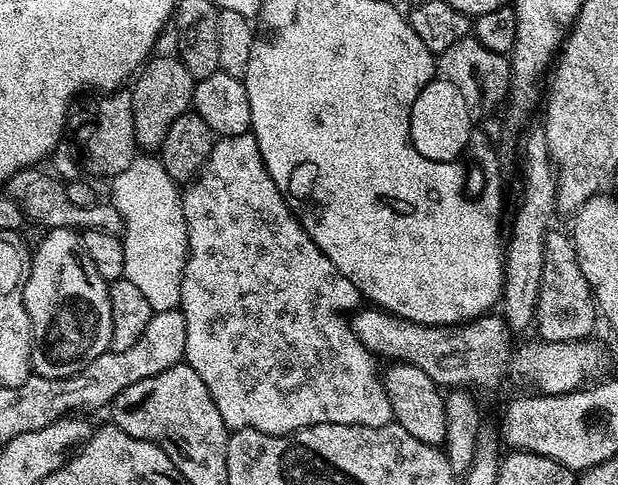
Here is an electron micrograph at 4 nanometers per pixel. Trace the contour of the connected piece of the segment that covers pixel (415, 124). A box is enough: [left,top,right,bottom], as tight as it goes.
[409,56,475,161]

